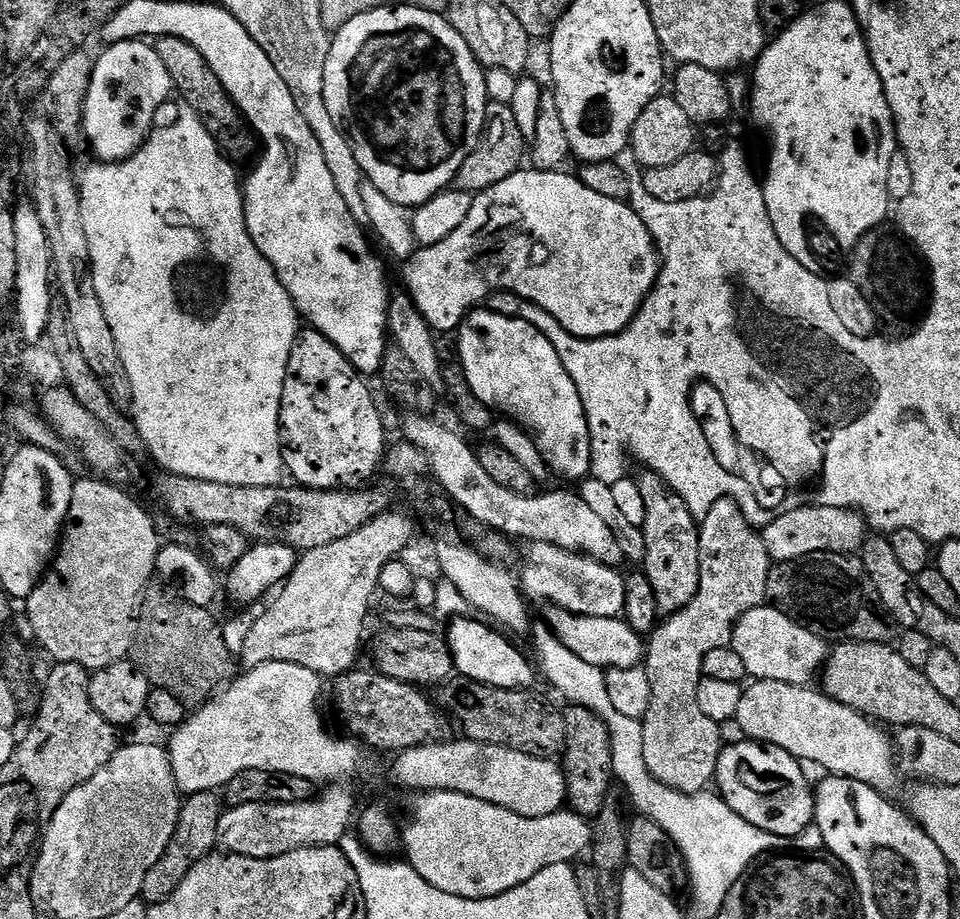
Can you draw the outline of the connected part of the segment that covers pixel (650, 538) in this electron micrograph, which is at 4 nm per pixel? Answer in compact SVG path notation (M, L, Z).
M641 471L641 476L635 477L638 490L642 490L642 498L646 502L646 522L644 537L646 538L646 558L642 570L650 578L650 586L654 586L654 598L658 598L658 610L661 614L671 614L682 610L698 592L700 581L700 529L697 517L690 514L686 502L674 489L660 477L657 472Z

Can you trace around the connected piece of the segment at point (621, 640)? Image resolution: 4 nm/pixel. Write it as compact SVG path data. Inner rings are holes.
M549 607L547 627L582 662L590 662L590 666L598 666L605 670L609 668L638 668L646 656L645 637L638 635L623 618L594 618L593 616L579 616L567 612L564 608Z

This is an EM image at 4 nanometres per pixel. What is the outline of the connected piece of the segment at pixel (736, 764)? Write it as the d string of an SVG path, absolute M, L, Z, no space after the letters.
M740 738L737 744L725 743L721 747L714 784L734 814L746 818L758 830L791 838L811 829L816 814L814 788L808 785L804 768L801 761L778 746Z

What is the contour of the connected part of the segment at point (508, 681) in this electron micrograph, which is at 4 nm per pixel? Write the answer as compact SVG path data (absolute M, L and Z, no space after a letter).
M467 615L455 617L455 619L449 623L452 625L449 626L448 632L446 631L448 649L452 655L453 669L455 669L463 679L482 682L486 686L505 688L506 690L514 690L515 688L531 689L533 687L532 683L536 680L536 676L538 680L538 672L534 667L533 661L531 659L528 661L527 658L507 640L509 637L505 635L503 631L489 626L483 619L468 619L469 617Z

